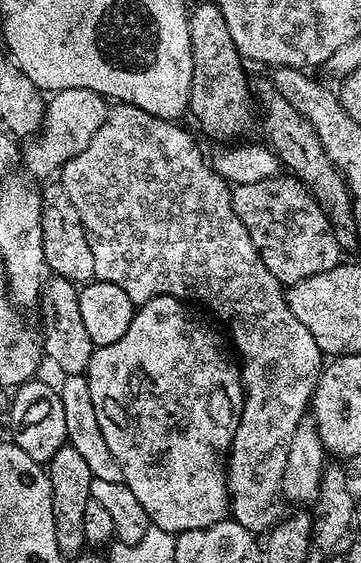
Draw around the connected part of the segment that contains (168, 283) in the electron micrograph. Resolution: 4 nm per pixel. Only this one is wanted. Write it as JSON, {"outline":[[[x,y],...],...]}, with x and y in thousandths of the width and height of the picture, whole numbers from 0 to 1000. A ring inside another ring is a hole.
{"outline":[[[321,183],[299,197],[285,227],[269,231],[269,238],[258,238],[247,259],[235,259],[235,266],[224,266],[224,274],[213,274],[172,291],[169,325],[180,330],[180,345],[191,345],[202,366],[213,366],[219,393],[235,409],[235,423],[247,430],[247,444],[258,444],[258,490],[263,497],[288,497],[313,508],[335,508],[335,515],[346,515],[346,522],[357,522],[357,529],[380,544],[413,538],[427,526],[485,526],[510,536],[543,533],[546,538],[565,540],[640,588],[640,604],[651,609],[665,636],[673,638],[668,659],[679,702],[673,734],[662,744],[657,771],[640,787],[640,801],[632,808],[634,906],[645,924],[695,947],[723,948],[729,941],[731,945],[742,943],[765,925],[767,915],[762,917],[756,895],[759,886],[765,881],[770,885],[776,876],[776,860],[798,819],[798,803],[803,803],[806,774],[823,764],[825,753],[853,737],[861,705],[873,700],[873,680],[884,677],[884,663],[900,652],[900,627],[878,615],[867,593],[856,593],[856,586],[845,586],[845,579],[834,579],[834,572],[823,572],[823,565],[801,551],[789,519],[773,497],[751,485],[745,472],[734,472],[734,465],[723,465],[723,451],[706,444],[701,430],[690,423],[690,409],[679,409],[668,387],[657,387],[657,380],[645,373],[640,334],[629,321],[615,320],[596,307],[576,279],[571,275],[562,279],[560,266],[540,258],[537,245],[512,229],[493,227],[490,222],[493,218],[449,213],[443,206],[413,202],[366,185]],[[302,234],[319,234],[319,263],[305,263],[296,258]]]}

